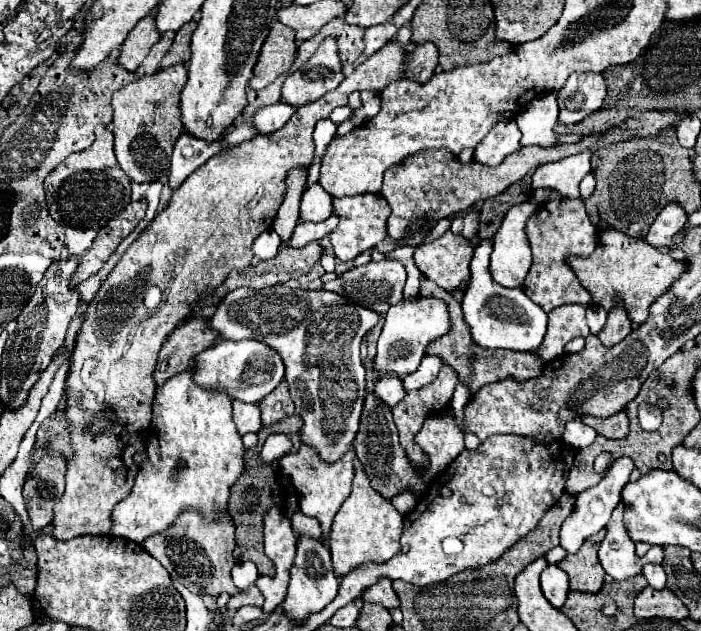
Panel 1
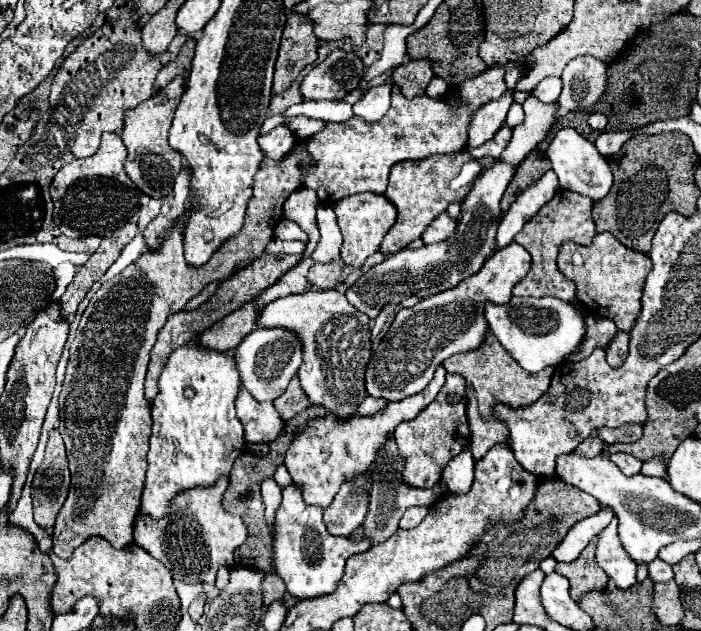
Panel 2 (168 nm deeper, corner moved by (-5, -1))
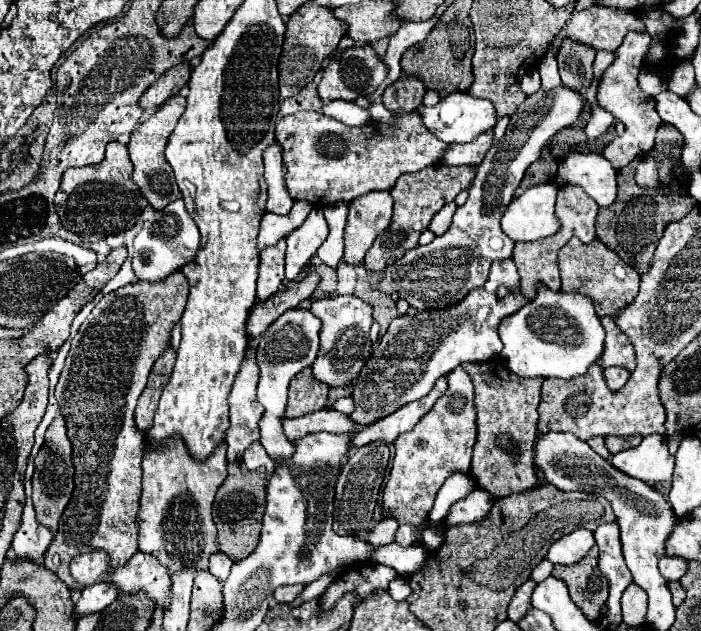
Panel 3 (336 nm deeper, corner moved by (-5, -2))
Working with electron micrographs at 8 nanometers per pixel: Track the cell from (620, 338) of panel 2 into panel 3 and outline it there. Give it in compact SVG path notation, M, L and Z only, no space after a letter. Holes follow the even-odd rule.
M608 367L604 369L604 379L606 379L606 385L608 389L612 391L618 391L620 387L624 387L624 383L628 381L630 373L626 369L618 369L618 367Z

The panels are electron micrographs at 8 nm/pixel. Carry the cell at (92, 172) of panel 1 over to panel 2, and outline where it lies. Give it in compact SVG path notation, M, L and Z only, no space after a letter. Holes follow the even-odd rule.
M104 132L100 148L94 156L74 160L54 176L50 184L50 196L54 200L54 222L62 234L70 238L88 234L104 236L134 216L142 192L126 176L124 158L126 148L122 138L114 132Z

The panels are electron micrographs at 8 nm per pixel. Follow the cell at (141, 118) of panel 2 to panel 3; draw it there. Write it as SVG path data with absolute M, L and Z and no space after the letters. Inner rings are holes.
M174 95L174 97L170 97L170 101L166 101L162 107L158 107L158 111L148 121L138 125L138 129L130 135L128 151L130 151L130 161L134 165L132 177L134 177L134 183L140 187L142 195L148 199L148 203L154 209L164 209L170 201L176 201L180 197L180 191L176 189L176 179L172 177L172 169L166 163L164 149L166 149L168 137L174 131L184 109L186 109L186 99L180 95Z

